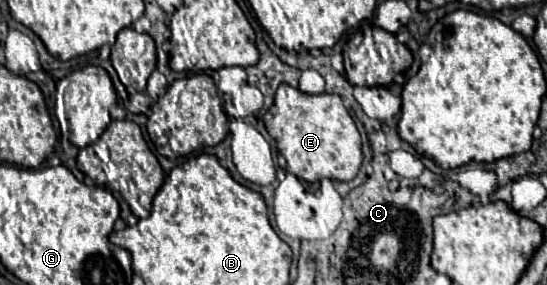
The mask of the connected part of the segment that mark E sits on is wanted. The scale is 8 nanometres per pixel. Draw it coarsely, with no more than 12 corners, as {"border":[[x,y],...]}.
{"border":[[286,83],[264,125],[304,181],[350,181],[362,143],[340,95]]}

